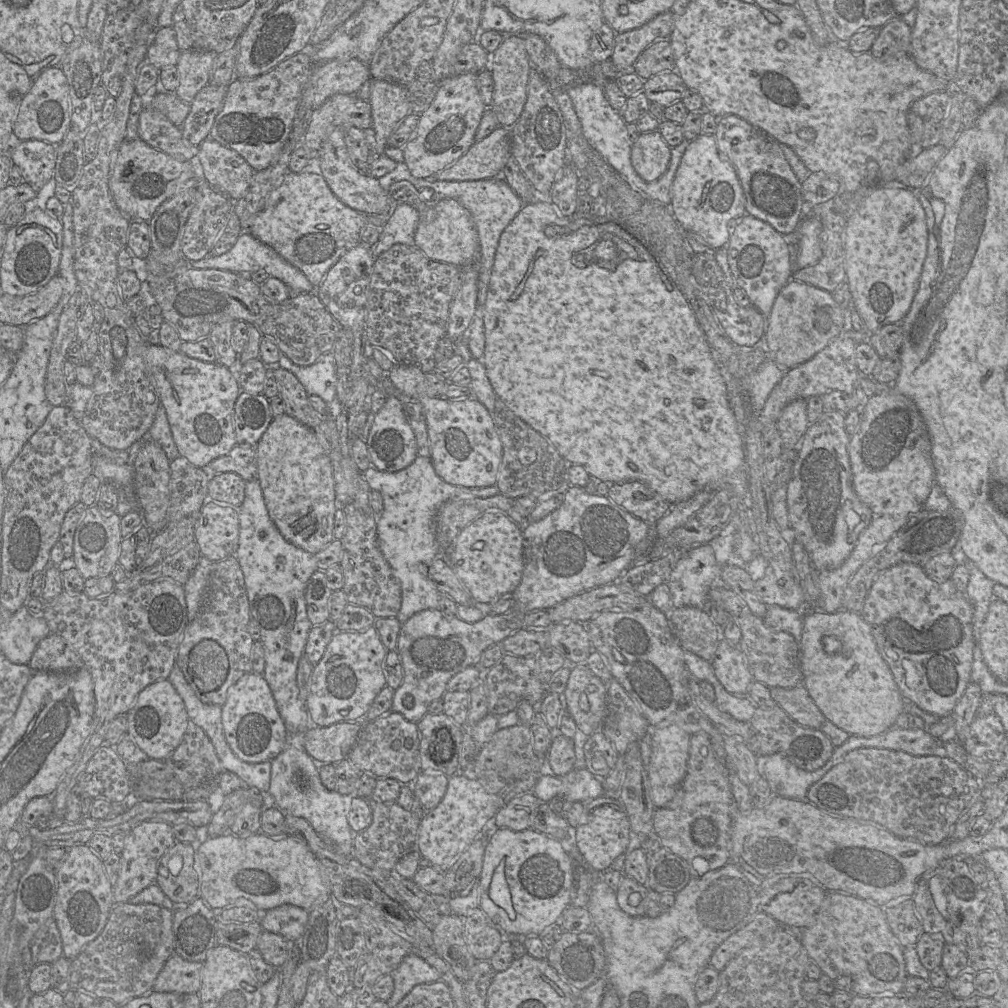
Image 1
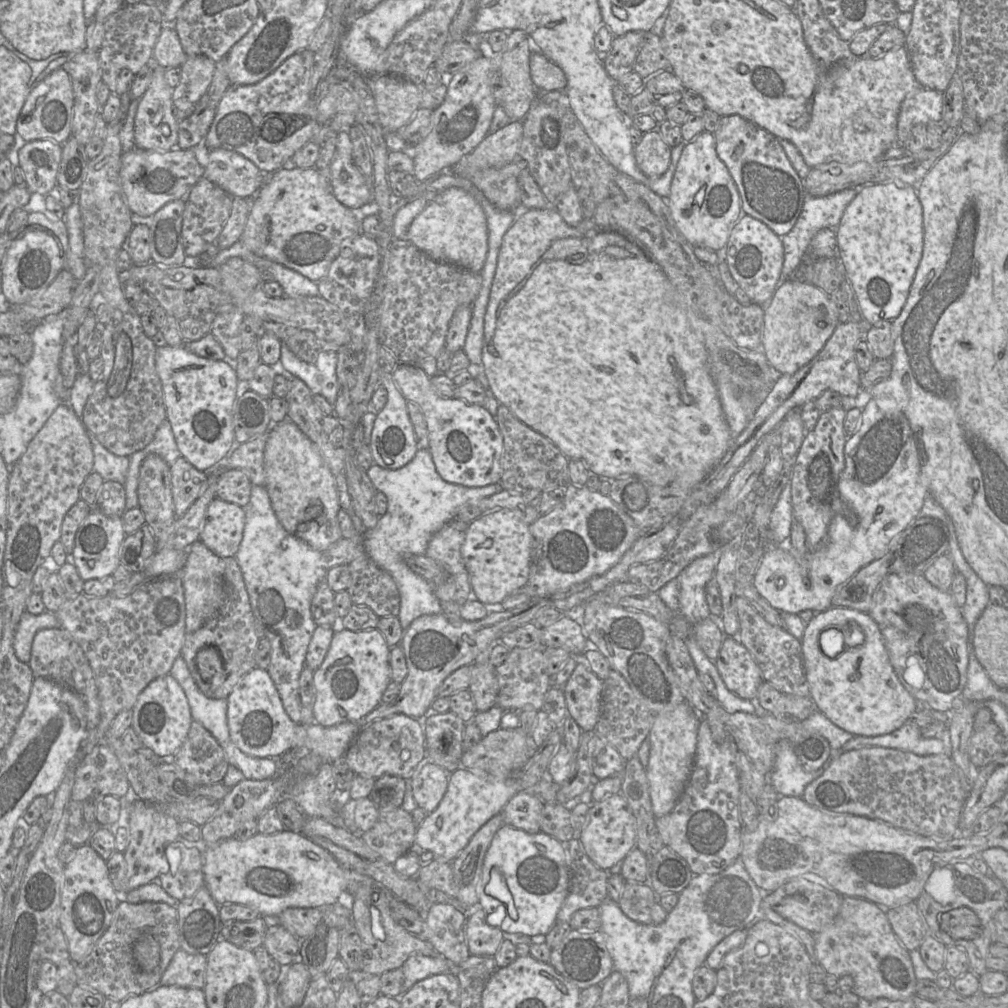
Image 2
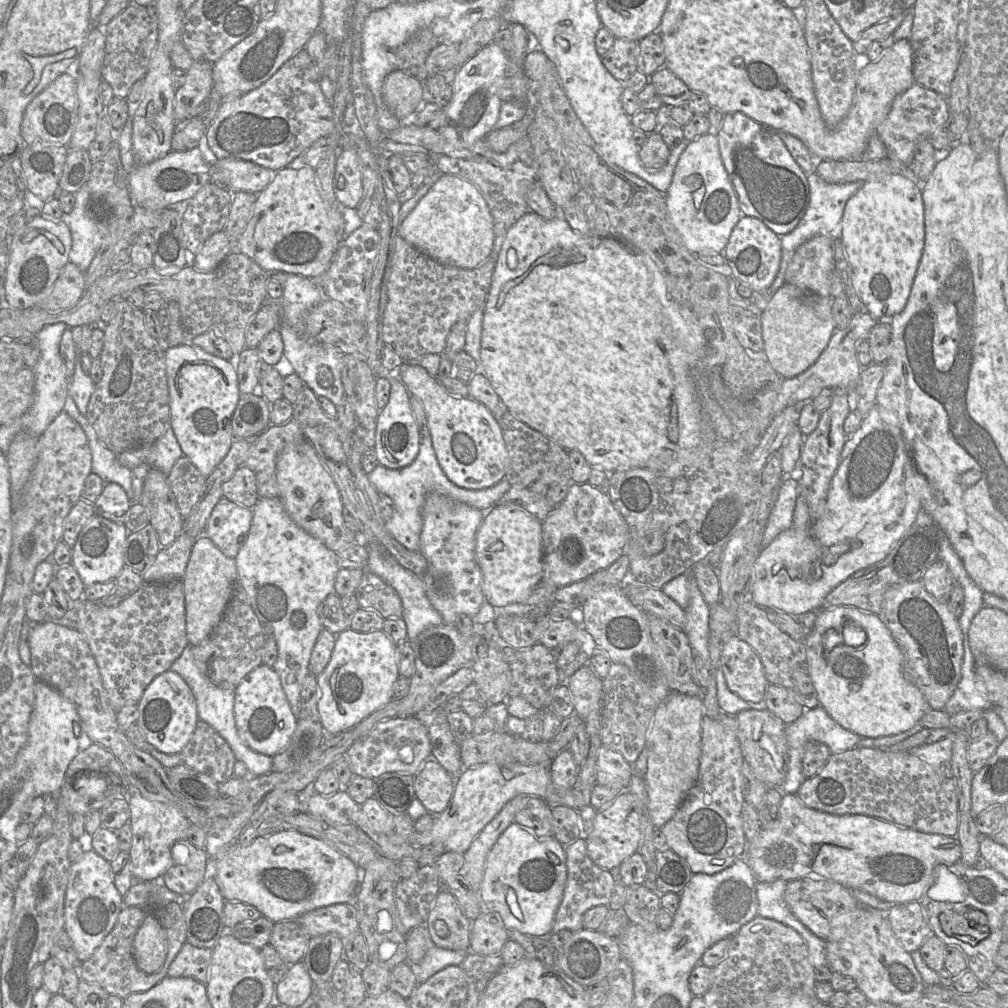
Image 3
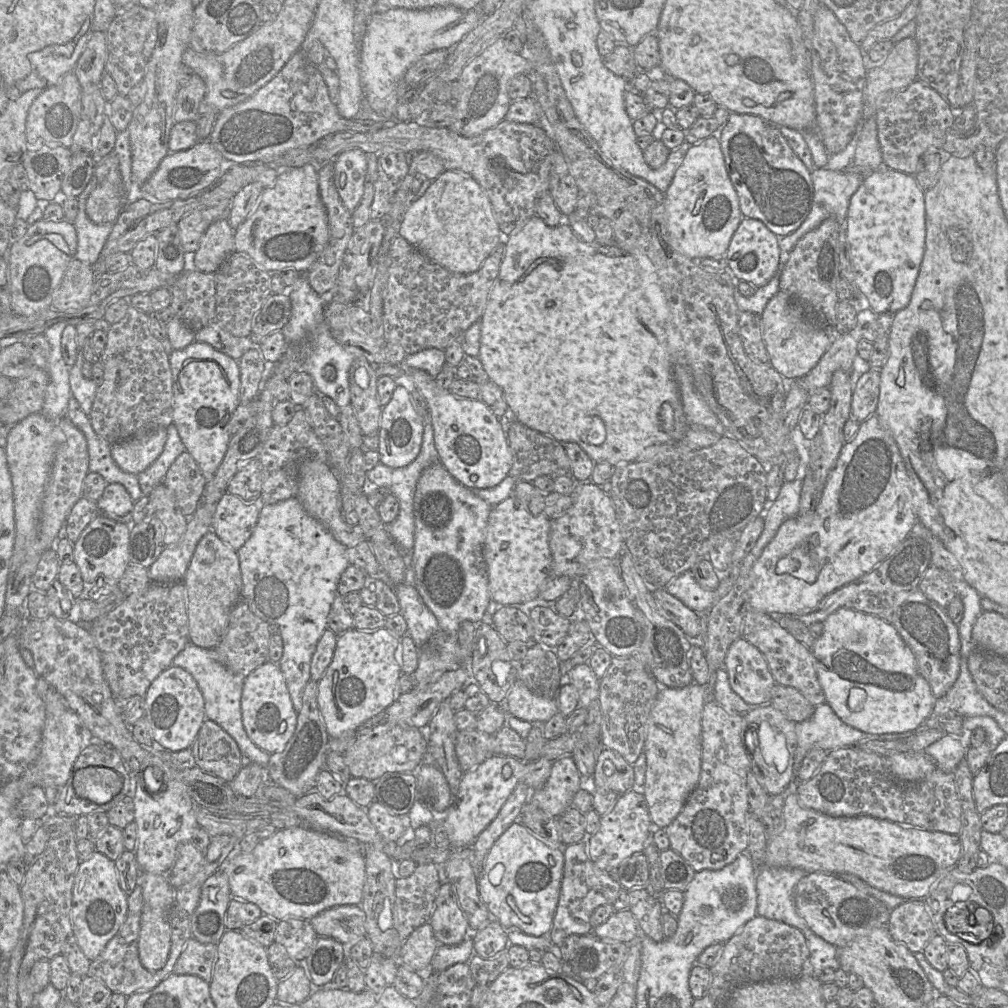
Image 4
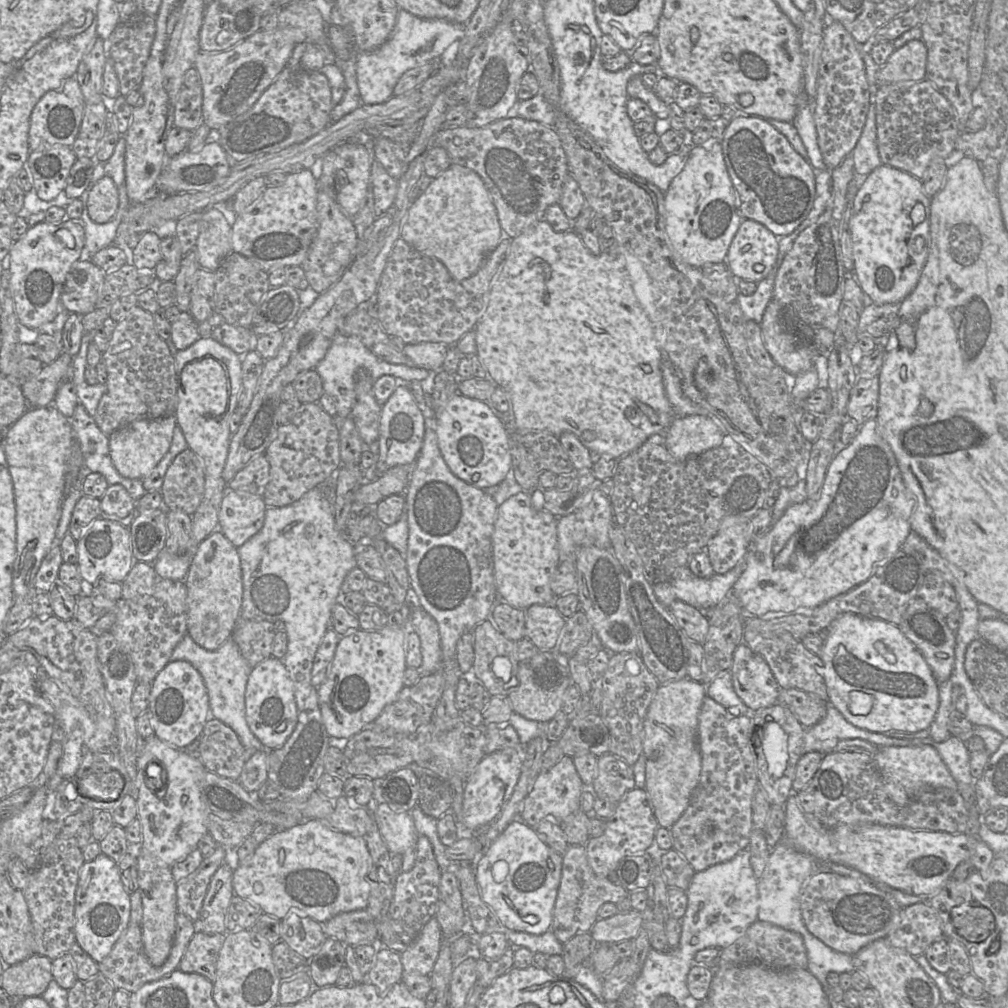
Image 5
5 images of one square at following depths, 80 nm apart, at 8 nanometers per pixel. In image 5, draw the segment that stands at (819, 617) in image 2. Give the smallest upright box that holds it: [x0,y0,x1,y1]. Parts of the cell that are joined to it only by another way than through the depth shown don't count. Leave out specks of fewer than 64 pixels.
[819,613,939,733]

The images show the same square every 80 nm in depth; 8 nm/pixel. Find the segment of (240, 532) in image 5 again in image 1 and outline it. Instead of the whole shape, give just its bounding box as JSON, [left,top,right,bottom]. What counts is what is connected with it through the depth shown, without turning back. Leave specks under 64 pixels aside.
[194,500,239,561]

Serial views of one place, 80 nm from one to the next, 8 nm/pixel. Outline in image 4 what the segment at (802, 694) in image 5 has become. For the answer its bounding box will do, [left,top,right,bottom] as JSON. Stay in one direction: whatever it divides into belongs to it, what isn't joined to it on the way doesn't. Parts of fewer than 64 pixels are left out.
[770,684,816,723]

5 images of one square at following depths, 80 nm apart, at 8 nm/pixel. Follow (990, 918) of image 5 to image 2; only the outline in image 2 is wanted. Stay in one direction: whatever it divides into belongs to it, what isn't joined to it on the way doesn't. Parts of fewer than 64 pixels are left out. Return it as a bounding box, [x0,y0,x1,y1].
[941,907,982,940]

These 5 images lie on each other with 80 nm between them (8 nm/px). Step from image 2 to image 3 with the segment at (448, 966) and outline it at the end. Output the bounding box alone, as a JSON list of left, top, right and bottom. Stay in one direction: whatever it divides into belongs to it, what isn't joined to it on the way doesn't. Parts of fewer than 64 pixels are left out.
[410,945,470,984]

